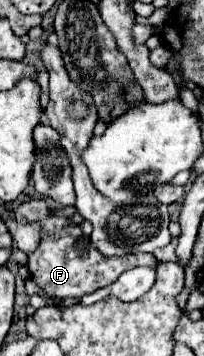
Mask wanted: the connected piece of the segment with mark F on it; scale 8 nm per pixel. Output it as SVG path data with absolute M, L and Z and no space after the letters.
M30 200L24 202L18 210L16 210L16 220L20 224L24 222L34 222L40 220L44 230L42 230L42 242L38 246L36 252L28 254L28 270L30 270L30 278L42 288L42 292L46 296L58 296L58 298L80 298L84 294L92 294L98 288L110 286L118 280L118 276L130 268L136 266L156 266L158 260L154 258L154 254L126 254L122 258L106 258L102 256L94 246L90 246L90 250L86 250L84 254L78 254L74 244L78 242L78 238L82 236L82 230L78 224L68 224L66 218L48 218L48 206L44 200Z

